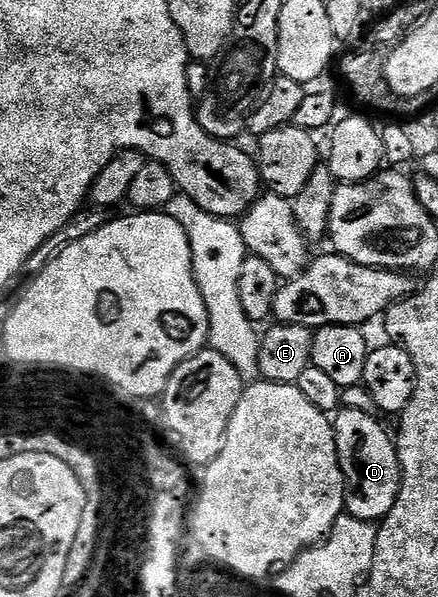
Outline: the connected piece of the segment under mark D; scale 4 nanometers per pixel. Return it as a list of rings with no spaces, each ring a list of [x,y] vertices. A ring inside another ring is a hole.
[[[346,408],[340,409],[333,418],[339,463],[347,481],[346,513],[352,514],[357,520],[376,524],[386,518],[393,504],[397,504],[403,483],[403,470],[399,467],[395,438],[387,435],[386,428],[378,421],[380,419],[376,415]]]

